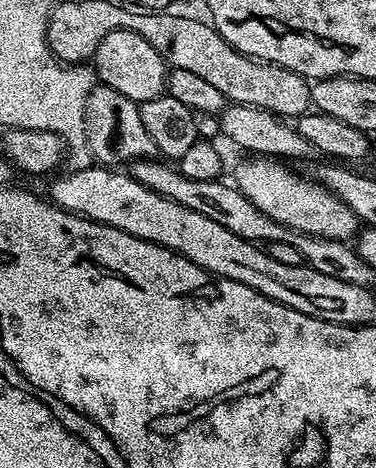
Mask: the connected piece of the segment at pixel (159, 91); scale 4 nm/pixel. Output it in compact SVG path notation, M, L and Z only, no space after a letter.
M121 28L107 33L92 52L91 63L96 78L104 86L115 89L116 92L138 105L164 94L168 84L167 62L147 39L143 39L133 30Z

